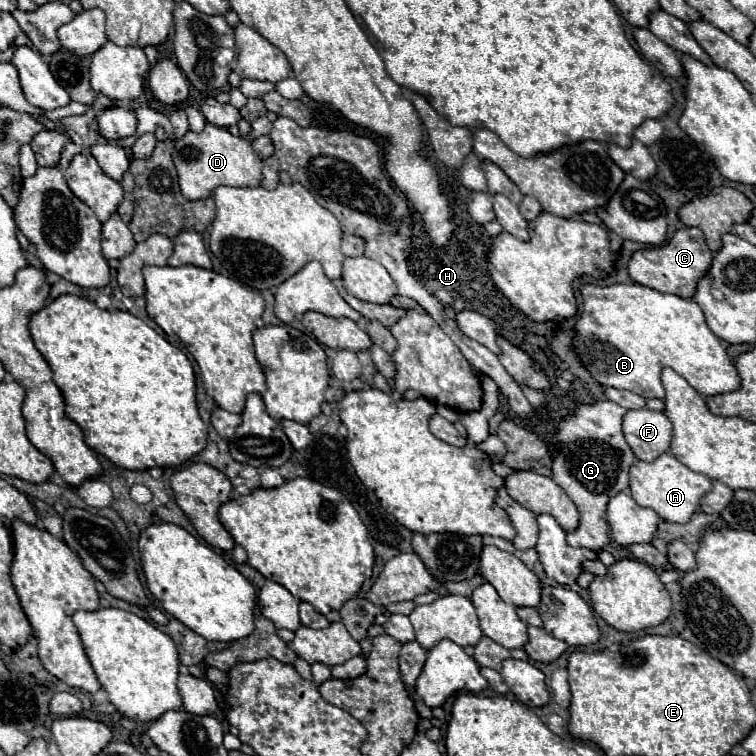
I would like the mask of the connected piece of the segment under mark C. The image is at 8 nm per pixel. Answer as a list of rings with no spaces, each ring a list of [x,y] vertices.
[[[682,228],[672,236],[668,244],[634,252],[628,268],[630,268],[630,278],[636,284],[654,288],[658,292],[676,294],[680,298],[692,298],[696,292],[696,284],[704,276],[704,272],[708,272],[710,262],[712,262],[712,252],[706,246],[700,228]]]

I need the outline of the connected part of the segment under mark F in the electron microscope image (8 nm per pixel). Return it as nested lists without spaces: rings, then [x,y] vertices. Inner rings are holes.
[[[648,408],[630,410],[624,416],[624,438],[630,444],[634,456],[644,462],[652,462],[670,448],[672,422],[664,412]]]

